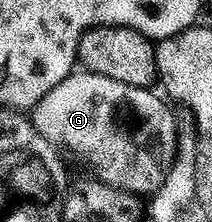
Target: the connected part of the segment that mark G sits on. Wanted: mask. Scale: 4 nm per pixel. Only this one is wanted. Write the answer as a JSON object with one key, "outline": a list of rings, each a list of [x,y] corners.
{"outline":[[[73,72],[69,74],[66,80],[62,80],[62,84],[54,84],[54,88],[50,88],[50,92],[46,92],[46,96],[42,96],[42,100],[38,100],[38,104],[33,106],[30,111],[30,121],[32,127],[36,129],[47,142],[52,143],[52,145],[57,148],[63,148],[63,146],[65,146],[78,161],[85,162],[85,164],[96,173],[93,175],[95,175],[99,181],[104,182],[107,186],[124,190],[127,194],[150,196],[155,190],[162,188],[162,180],[166,180],[166,172],[170,168],[170,164],[176,155],[176,114],[173,113],[173,111],[168,111],[169,103],[165,101],[159,93],[156,95],[154,91],[155,89],[146,86],[122,84],[122,80],[110,80],[110,76],[98,76],[97,74],[87,72],[81,72],[81,74],[79,74],[79,72]]]}

